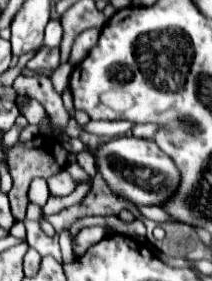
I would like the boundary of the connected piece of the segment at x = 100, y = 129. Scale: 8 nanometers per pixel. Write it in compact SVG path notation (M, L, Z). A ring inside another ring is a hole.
M90 121L88 125L84 125L84 129L96 135L120 137L120 135L126 135L132 129L132 125L134 123L126 123L126 121Z

